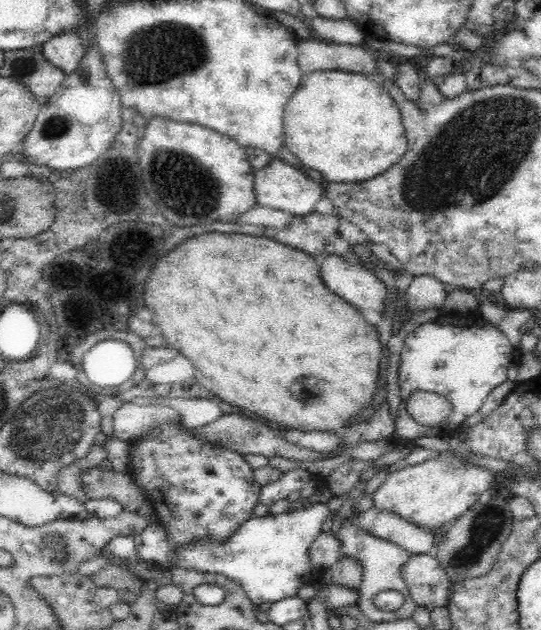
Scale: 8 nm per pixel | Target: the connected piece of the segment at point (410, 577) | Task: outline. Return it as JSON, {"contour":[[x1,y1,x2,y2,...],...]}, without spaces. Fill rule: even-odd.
{"contour":[[412,554,408,562,401,568,401,577,417,606,426,606,430,611,434,611,449,603,452,584,450,578,446,576,446,570,440,566,436,557,430,557,427,554]]}

